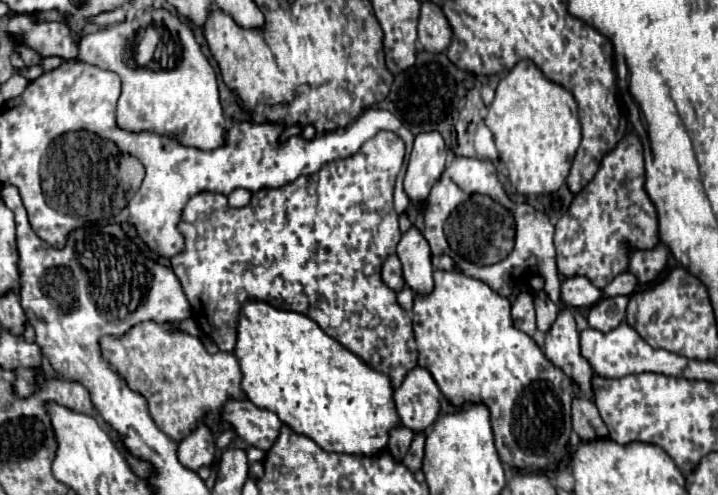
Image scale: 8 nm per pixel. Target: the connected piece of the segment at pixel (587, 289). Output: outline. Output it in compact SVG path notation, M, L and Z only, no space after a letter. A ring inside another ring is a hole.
M573 276L561 284L561 302L575 308L591 308L603 298L603 290L595 288L585 276Z

